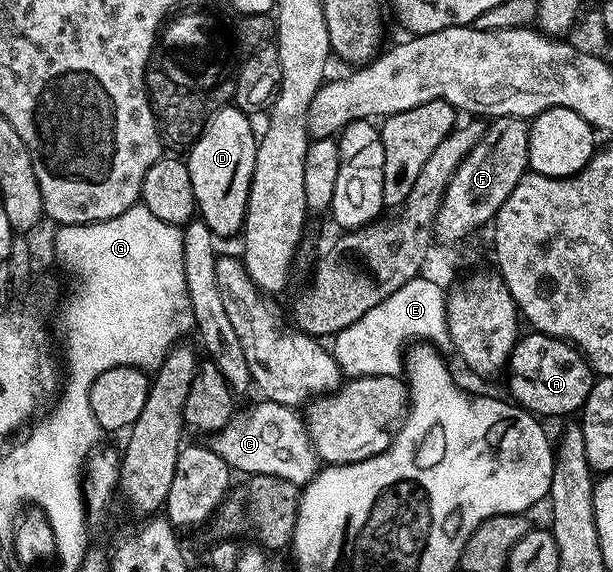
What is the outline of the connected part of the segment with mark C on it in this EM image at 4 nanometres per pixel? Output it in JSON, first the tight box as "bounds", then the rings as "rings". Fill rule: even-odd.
{"bounds":[211,401,319,485],"rings":[[[257,401],[249,415],[234,418],[220,433],[212,436],[211,446],[234,472],[246,471],[249,477],[283,477],[298,485],[310,483],[319,470],[317,448],[309,439],[309,429],[294,408]]]}

